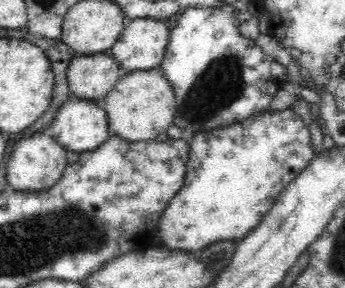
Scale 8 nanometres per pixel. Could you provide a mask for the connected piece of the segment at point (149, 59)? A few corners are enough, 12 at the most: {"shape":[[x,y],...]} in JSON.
{"shape":[[164,20],[127,22],[109,52],[121,75],[163,63]]}

